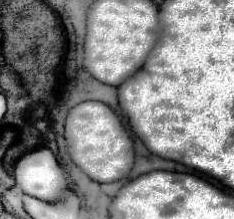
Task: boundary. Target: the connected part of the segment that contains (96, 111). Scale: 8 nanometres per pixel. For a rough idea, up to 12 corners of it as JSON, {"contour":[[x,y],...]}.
{"contour":[[104,102],[68,112],[72,162],[96,182],[134,168],[134,140]]}

